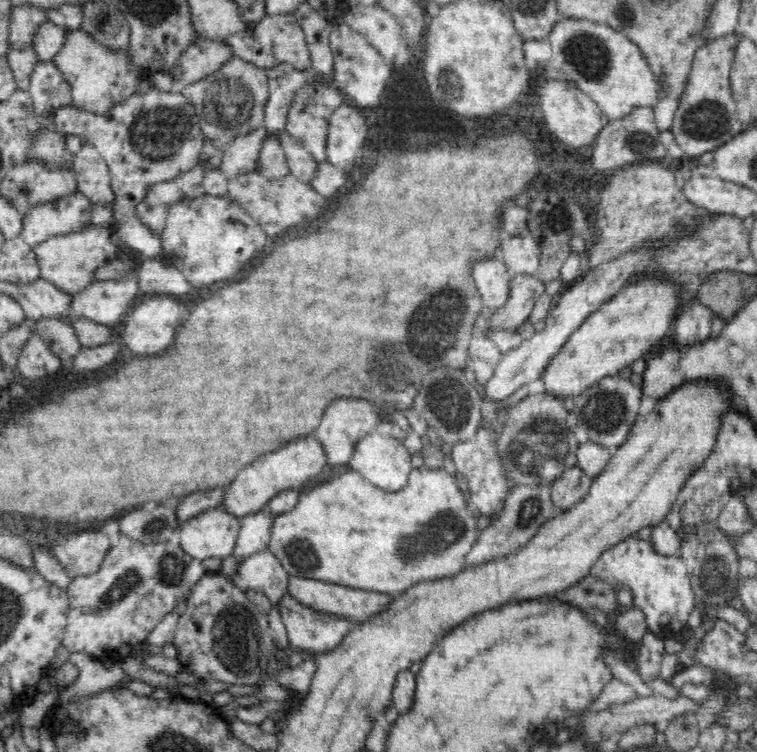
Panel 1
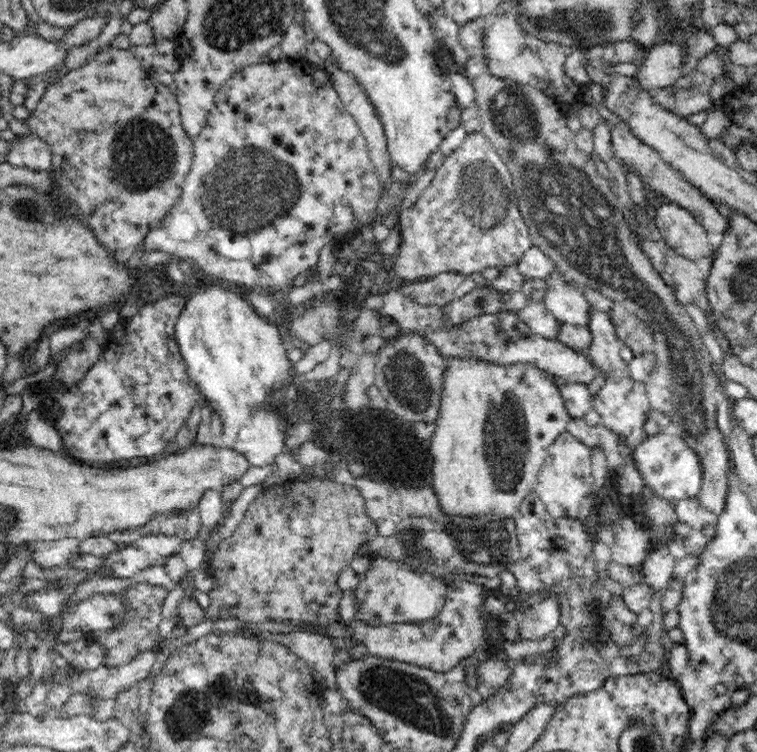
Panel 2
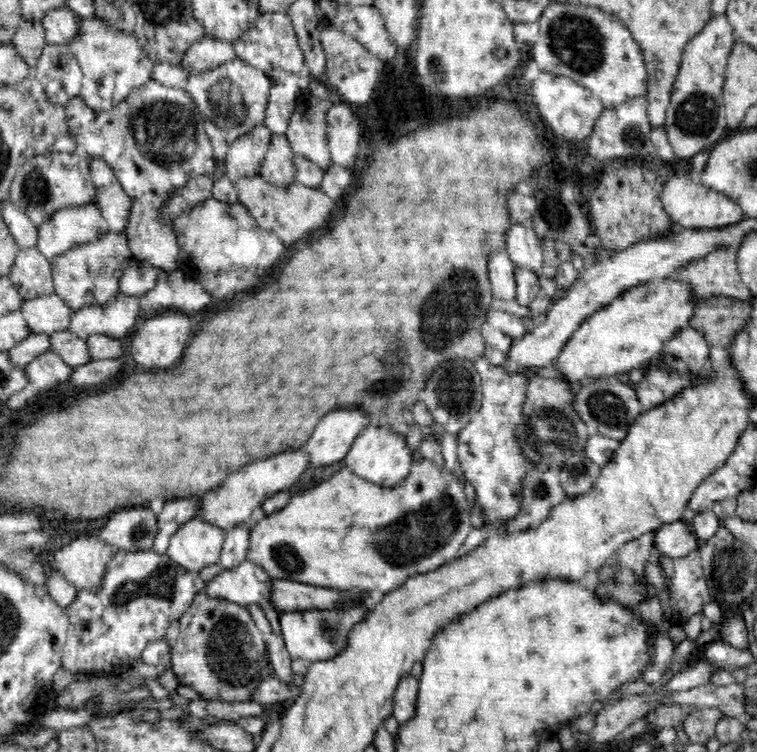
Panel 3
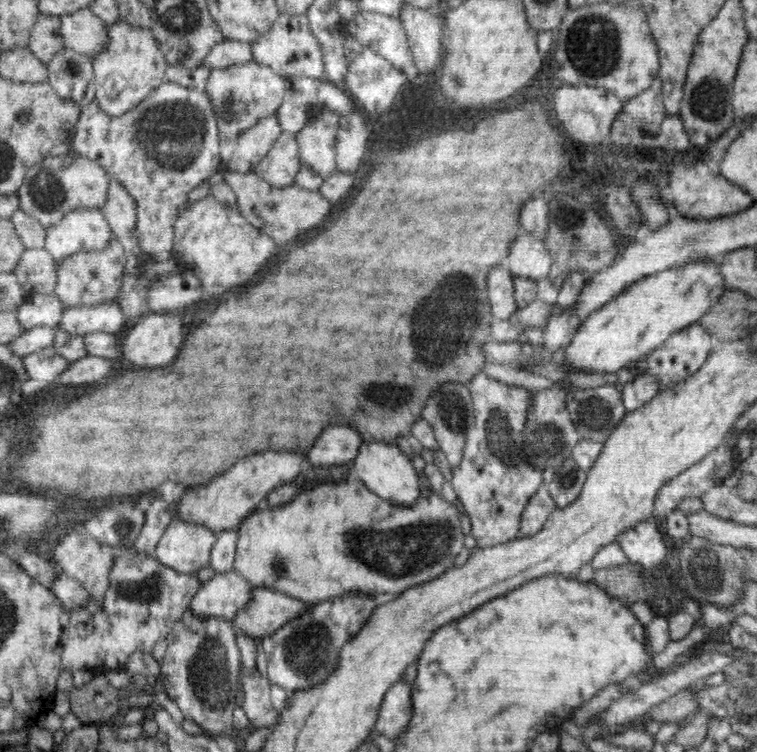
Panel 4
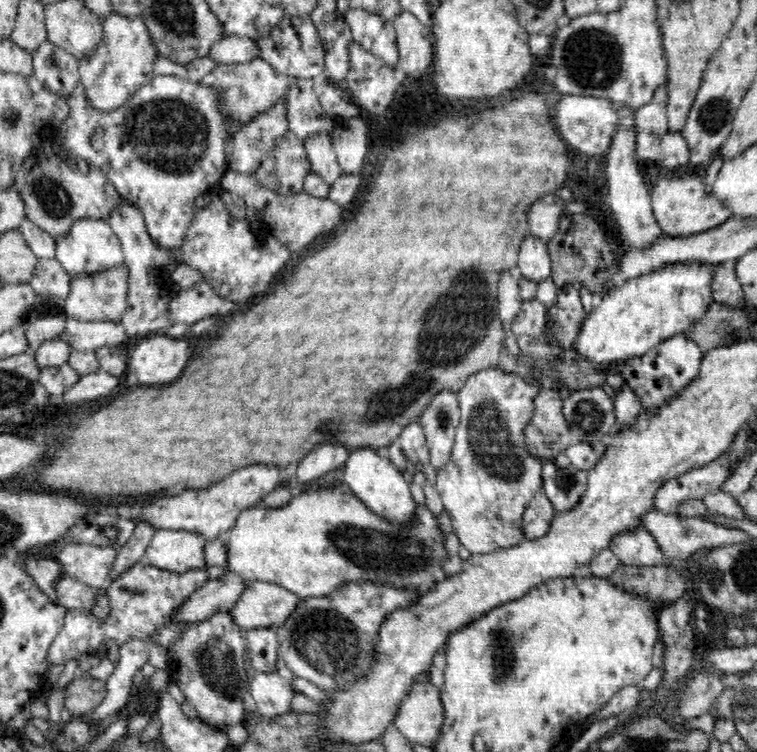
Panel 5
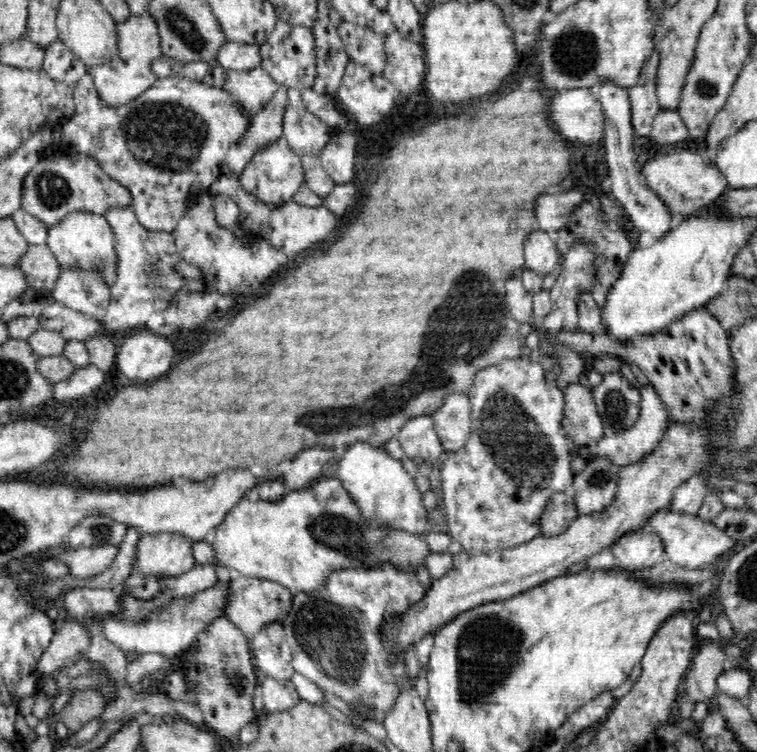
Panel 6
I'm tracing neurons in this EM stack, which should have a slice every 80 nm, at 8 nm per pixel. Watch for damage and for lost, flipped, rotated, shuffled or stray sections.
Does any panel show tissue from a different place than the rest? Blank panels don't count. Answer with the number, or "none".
2

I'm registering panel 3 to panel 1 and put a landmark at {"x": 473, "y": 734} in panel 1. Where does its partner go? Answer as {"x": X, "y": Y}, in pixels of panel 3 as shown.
{"x": 475, "y": 732}

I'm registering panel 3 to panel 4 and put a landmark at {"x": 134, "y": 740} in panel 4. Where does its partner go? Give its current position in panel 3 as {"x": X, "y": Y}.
{"x": 138, "y": 735}

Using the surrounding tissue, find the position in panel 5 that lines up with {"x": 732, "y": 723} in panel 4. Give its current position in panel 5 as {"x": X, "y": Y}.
{"x": 733, "y": 727}

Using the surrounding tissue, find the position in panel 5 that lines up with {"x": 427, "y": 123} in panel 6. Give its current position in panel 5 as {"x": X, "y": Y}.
{"x": 437, "y": 114}

